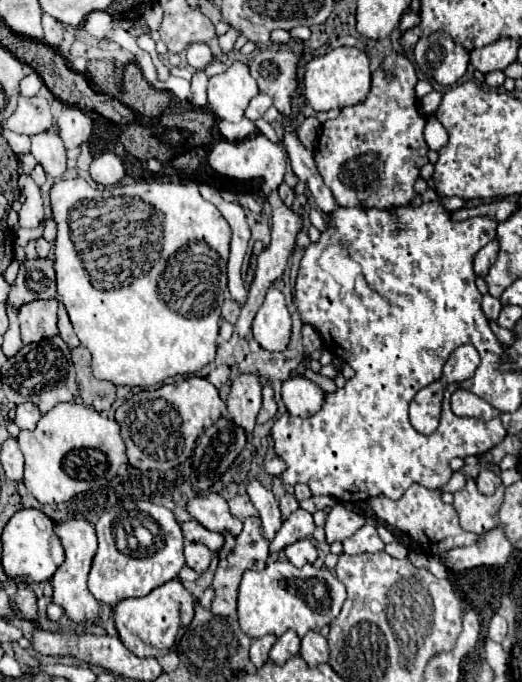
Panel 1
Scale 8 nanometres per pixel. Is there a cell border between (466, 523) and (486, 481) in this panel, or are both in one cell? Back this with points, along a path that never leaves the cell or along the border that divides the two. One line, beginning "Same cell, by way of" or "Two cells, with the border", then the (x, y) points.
Two cells, with the border (475, 480), (479, 492), (481, 492), (481, 494), (486, 495), (493, 495), (502, 483)

